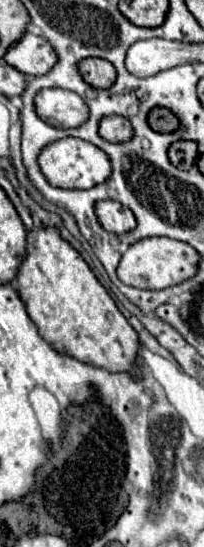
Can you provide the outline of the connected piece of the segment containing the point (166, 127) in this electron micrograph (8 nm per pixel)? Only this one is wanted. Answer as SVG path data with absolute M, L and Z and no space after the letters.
M155 107L155 109L149 113L149 125L151 125L151 129L157 131L157 133L171 133L171 131L177 131L177 129L179 129L179 119L177 119L177 115L173 115L169 109Z

